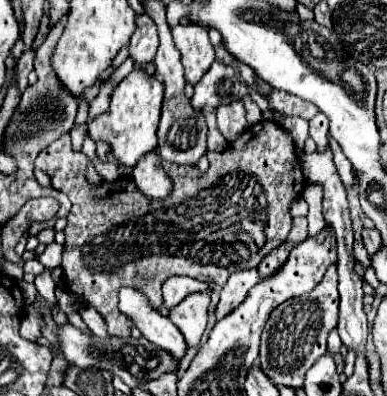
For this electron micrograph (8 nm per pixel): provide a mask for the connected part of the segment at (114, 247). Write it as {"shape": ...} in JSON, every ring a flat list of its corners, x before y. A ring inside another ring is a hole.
{"shape":[[260,121,248,127,236,141,232,141,230,149,222,153,208,153,208,161,210,167,204,173,198,171,194,165,172,165,164,161,162,165,174,181,172,195,160,203,148,199,142,203,136,199,128,199,126,177,116,183,104,181,102,185,90,185,84,179,88,159,82,151,72,151,68,133,38,155,36,167,46,171,52,179,52,187,66,193,72,201,68,225,64,229,66,243,62,253,62,269,68,287,76,297,80,297,84,303,90,303,103,316,111,336,128,337,130,327,134,325,118,309,120,285,130,285,142,291,158,309,162,307,160,287,168,277,188,275,198,281,206,281,212,291,220,291,234,271,256,267,272,249,282,245,288,237,292,227,290,203,298,199,306,187,295,143,289,133,274,121]]}

